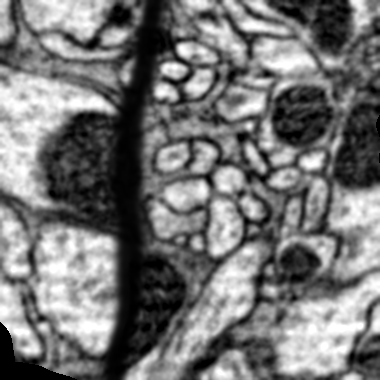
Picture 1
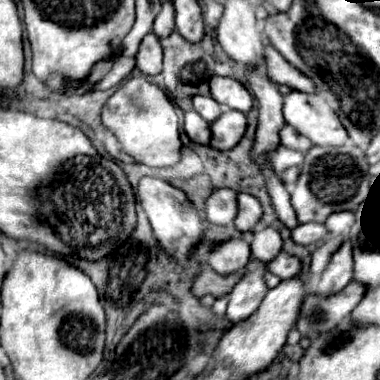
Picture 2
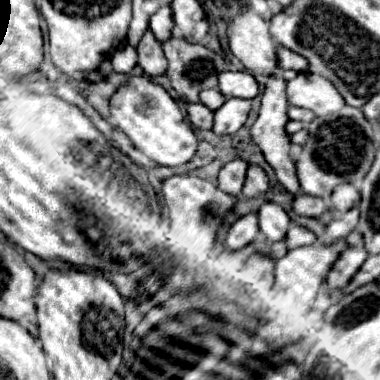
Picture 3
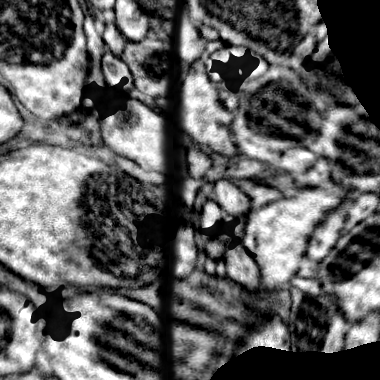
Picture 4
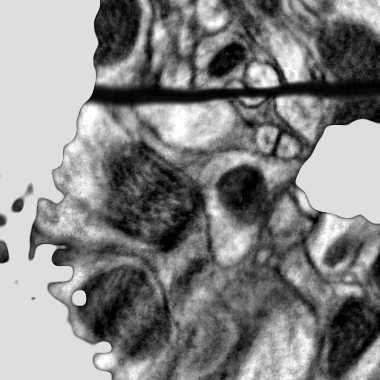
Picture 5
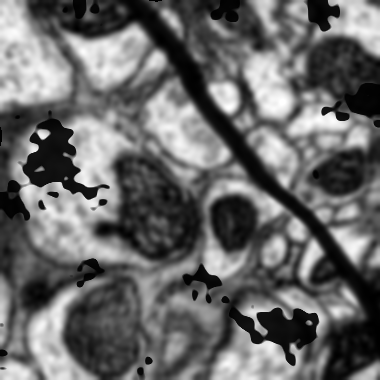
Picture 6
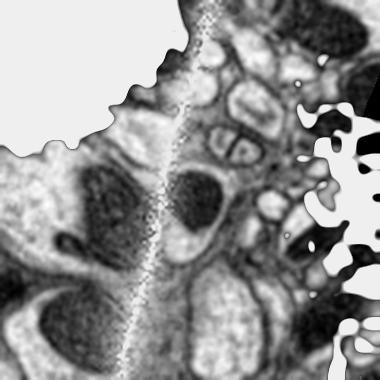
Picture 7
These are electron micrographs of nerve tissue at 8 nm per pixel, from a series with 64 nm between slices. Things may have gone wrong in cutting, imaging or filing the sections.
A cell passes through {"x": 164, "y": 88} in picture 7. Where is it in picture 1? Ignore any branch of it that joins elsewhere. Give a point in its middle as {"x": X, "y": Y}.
{"x": 175, "y": 70}

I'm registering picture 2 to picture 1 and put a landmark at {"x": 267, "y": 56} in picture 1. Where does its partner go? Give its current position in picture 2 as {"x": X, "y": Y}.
{"x": 300, "y": 111}

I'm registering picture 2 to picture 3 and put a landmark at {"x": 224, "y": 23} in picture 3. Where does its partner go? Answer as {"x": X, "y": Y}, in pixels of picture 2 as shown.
{"x": 217, "y": 22}

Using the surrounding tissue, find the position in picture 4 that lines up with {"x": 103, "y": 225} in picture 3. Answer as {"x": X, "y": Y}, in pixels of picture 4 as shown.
{"x": 94, "y": 238}

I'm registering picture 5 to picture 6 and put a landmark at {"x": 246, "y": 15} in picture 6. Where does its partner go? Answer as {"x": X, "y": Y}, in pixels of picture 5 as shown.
{"x": 275, "y": 7}

